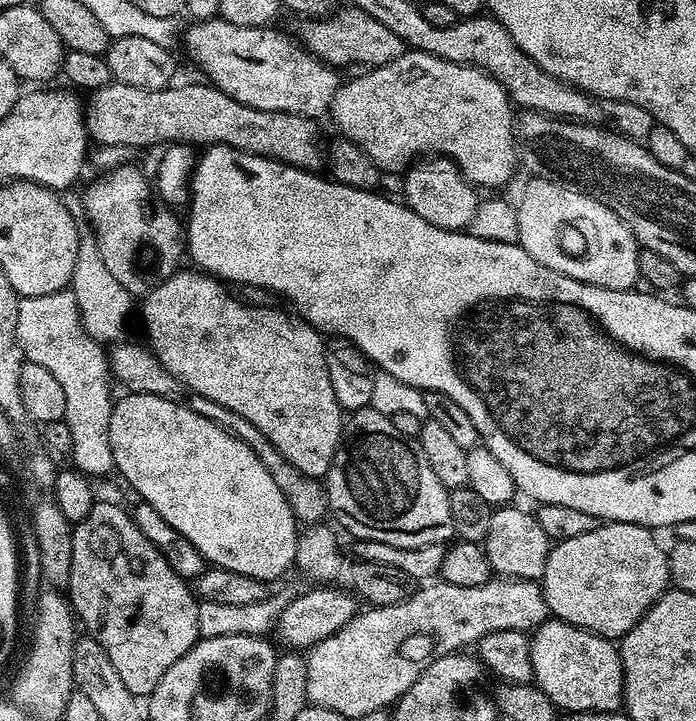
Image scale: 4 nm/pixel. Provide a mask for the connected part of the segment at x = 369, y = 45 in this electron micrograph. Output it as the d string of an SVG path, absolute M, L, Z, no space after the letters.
M351 6L337 7L329 15L308 18L301 24L304 25L300 28L299 39L303 47L329 66L356 63L364 64L360 66L389 64L406 50L406 45L400 41L398 34L390 34L390 30L382 26L382 22L374 22L370 14Z

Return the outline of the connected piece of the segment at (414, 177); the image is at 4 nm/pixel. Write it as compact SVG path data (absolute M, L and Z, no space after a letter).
M428 158L407 169L402 196L414 214L426 218L430 226L459 232L467 229L474 218L478 203L475 191L477 189L462 175L456 163L447 158Z

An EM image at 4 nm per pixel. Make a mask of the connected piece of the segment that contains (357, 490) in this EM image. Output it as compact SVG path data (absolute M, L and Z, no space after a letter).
M360 408L347 417L340 447L334 454L332 465L328 467L326 491L329 509L333 513L337 512L335 523L341 529L344 527L356 540L386 542L399 548L417 548L431 544L445 545L453 539L449 489L444 488L434 475L434 470L430 470L430 462L426 462L426 454L422 454L419 443L398 434L398 430L394 430L392 417L382 415L377 408Z

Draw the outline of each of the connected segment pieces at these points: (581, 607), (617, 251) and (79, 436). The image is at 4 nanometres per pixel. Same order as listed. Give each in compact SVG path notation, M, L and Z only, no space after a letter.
M615 522L601 523L598 530L590 530L590 534L582 534L578 538L566 538L565 540L555 541L548 549L548 557L546 558L546 570L544 571L544 579L542 587L544 597L546 598L546 606L549 613L555 619L578 626L582 630L590 630L594 634L604 636L608 640L616 642L620 637L626 635L646 614L646 610L650 610L650 606L654 606L654 602L664 592L669 591L670 581L668 578L668 554L667 551L655 540L653 529L644 528L641 524L617 524Z
M532 178L525 186L524 193L516 204L518 214L519 245L542 266L550 270L558 270L558 274L566 274L575 280L593 284L606 290L622 290L623 292L635 289L636 281L641 279L639 272L639 254L635 236L625 224L602 202L581 192L579 188L571 187L563 182L551 178Z
M72 295L23 297L18 306L18 343L27 363L50 370L62 385L62 394L66 394L63 421L70 426L70 435L74 437L70 460L76 471L89 478L111 473L114 465L110 450L110 414L114 395L108 357L102 344L83 328Z

